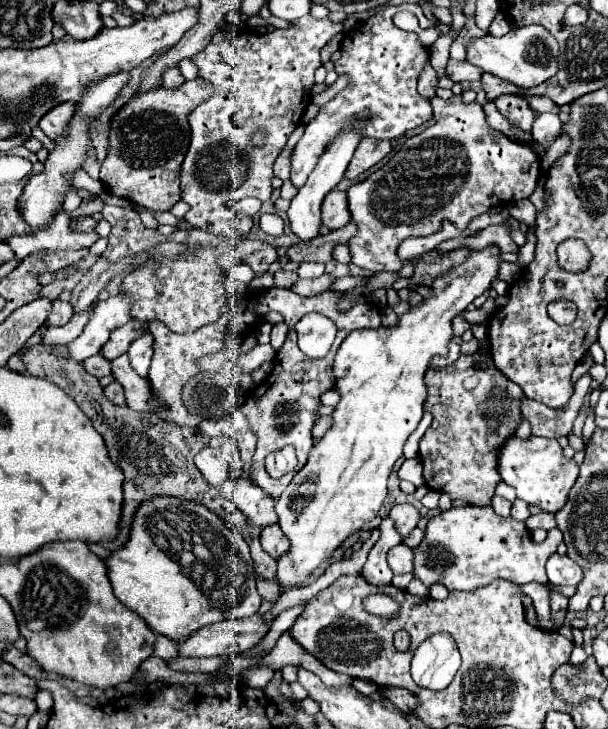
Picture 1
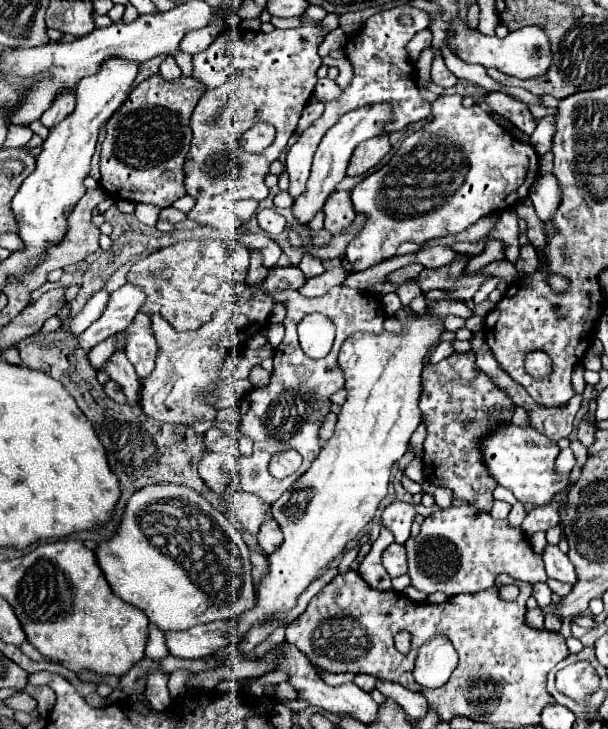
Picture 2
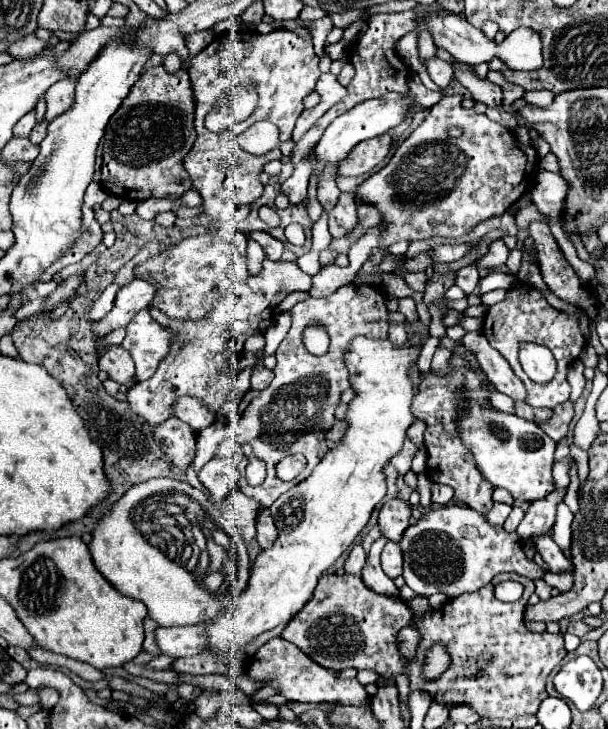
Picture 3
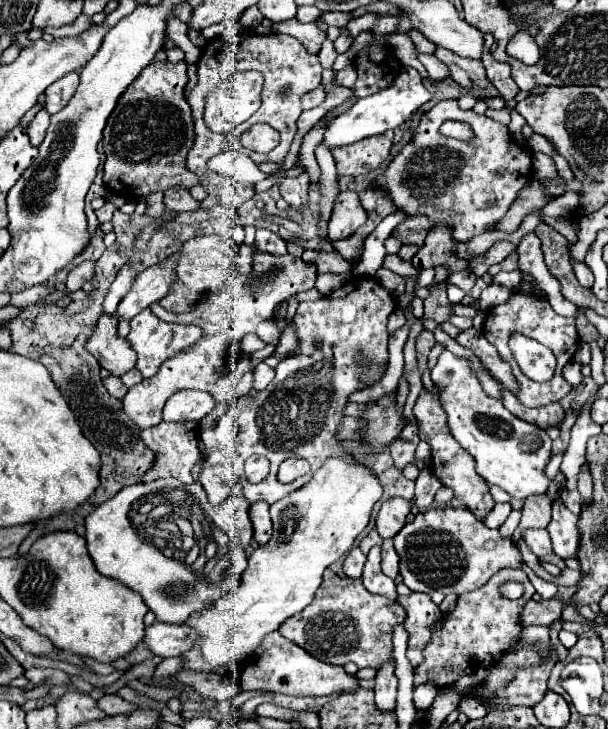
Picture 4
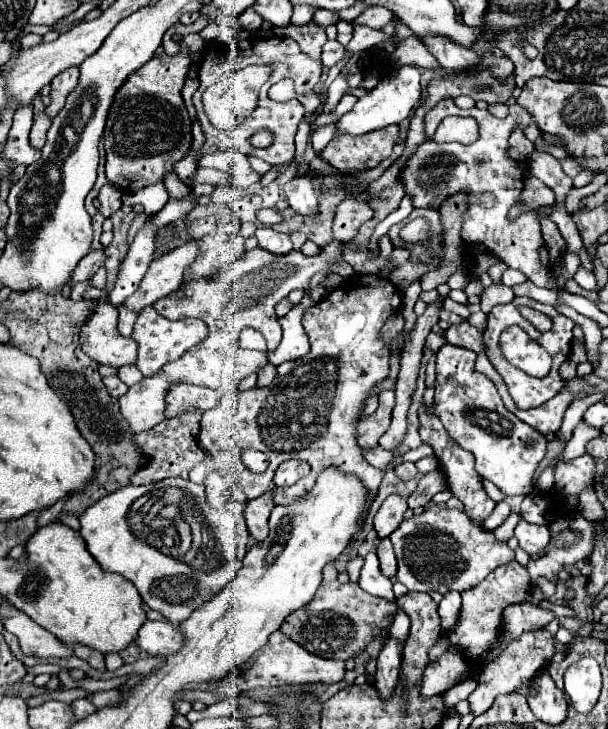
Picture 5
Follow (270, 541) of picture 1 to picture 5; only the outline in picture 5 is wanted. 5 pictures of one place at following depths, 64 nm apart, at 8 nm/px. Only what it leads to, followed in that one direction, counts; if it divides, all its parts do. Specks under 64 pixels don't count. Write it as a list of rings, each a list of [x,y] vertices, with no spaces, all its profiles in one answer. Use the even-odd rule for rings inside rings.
[[[266,494],[260,496],[258,500],[250,500],[246,504],[244,518],[246,518],[252,538],[258,542],[266,540],[266,536],[268,536],[268,516],[270,516],[272,508],[274,508],[274,502],[270,502],[270,496],[266,496]]]

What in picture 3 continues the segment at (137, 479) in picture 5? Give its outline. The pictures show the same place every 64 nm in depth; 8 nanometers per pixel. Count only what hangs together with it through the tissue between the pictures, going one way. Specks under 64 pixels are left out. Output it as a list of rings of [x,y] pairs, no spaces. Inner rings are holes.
[[[170,418],[160,424],[154,438],[162,444],[166,458],[172,462],[174,470],[186,470],[196,454],[196,436],[188,424],[178,418]]]

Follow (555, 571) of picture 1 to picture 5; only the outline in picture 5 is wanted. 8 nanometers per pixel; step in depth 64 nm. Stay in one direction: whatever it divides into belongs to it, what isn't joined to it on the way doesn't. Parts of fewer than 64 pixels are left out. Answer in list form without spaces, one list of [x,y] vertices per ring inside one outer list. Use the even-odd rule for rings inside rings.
[[[520,520],[516,528],[516,538],[520,542],[520,548],[524,548],[528,554],[540,554],[550,542],[550,530],[548,526],[536,526]]]

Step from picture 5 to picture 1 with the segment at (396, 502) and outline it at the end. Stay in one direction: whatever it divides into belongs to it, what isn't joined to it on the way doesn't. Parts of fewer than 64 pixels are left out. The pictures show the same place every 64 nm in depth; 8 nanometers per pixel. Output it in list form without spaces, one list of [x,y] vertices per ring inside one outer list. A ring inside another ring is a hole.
[[[398,504],[398,506],[394,506],[390,510],[390,518],[394,518],[398,532],[402,532],[402,536],[406,538],[418,526],[422,516],[420,516],[420,512],[414,506],[410,506],[410,504]]]

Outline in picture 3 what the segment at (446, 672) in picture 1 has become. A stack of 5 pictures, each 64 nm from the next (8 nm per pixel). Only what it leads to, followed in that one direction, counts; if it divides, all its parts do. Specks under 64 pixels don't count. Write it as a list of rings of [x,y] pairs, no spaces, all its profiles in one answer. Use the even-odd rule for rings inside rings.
[[[434,644],[424,658],[424,668],[422,668],[422,676],[424,680],[438,680],[450,666],[450,654],[446,650],[444,644]]]

